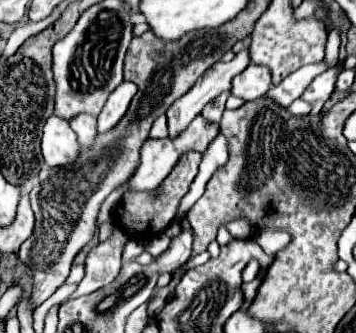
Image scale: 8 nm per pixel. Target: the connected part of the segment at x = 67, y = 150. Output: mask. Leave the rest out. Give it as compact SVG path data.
M48 117L42 131L42 155L50 167L72 163L80 153L76 133L62 117Z

